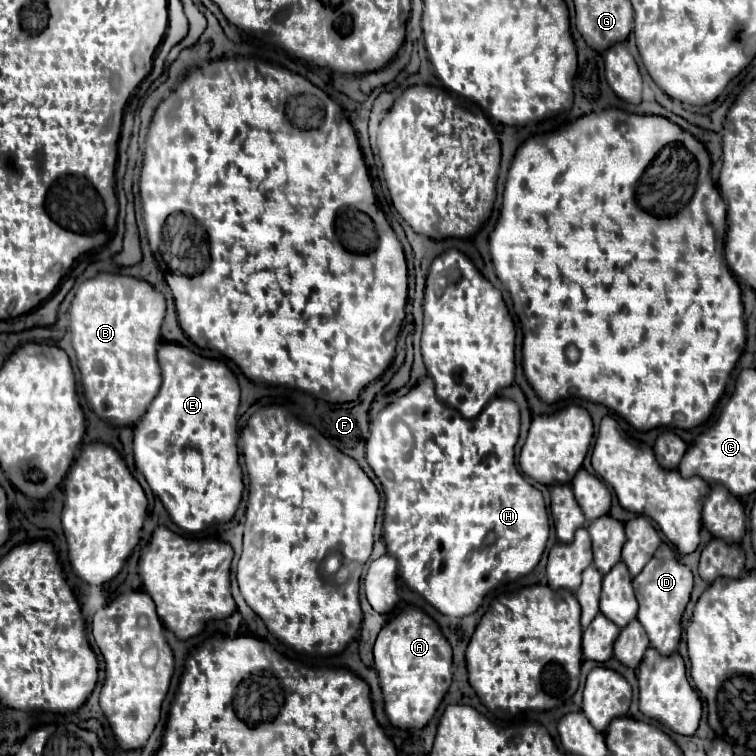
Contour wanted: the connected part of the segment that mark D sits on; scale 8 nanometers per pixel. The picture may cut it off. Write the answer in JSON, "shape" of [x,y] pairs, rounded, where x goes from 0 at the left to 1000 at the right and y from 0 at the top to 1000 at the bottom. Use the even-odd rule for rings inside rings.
{"shape":[[[873,721],[865,737],[852,750],[852,755],[844,763],[839,763],[836,771],[839,771],[839,787],[847,798],[844,821],[854,832],[860,853],[873,866],[892,864],[899,851],[899,840],[902,840],[902,813],[913,795],[913,784],[918,776],[915,755],[894,739],[892,729],[884,721]]]}

